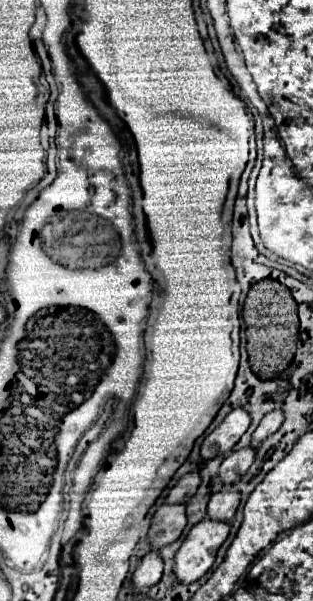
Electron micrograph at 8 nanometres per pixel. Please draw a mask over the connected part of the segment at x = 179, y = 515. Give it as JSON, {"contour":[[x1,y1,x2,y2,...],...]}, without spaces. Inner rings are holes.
{"contour":[[162,505,152,519,148,533,150,545,160,549,174,543,186,527,186,505]]}

